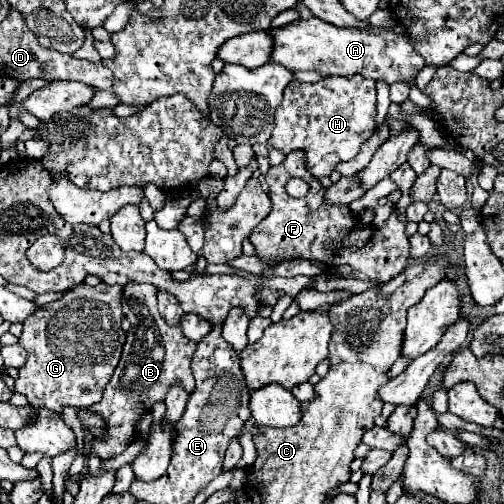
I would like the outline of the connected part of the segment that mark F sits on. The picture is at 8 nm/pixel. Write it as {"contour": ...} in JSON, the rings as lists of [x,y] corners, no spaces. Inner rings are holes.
{"contour":[[[291,152],[279,166],[269,168],[265,176],[269,184],[269,196],[273,202],[271,214],[255,228],[251,234],[251,244],[257,244],[257,256],[267,260],[275,258],[309,258],[319,260],[329,266],[351,264],[357,272],[355,278],[359,280],[377,280],[389,282],[393,276],[401,274],[409,264],[409,240],[405,236],[405,216],[395,216],[385,222],[383,230],[367,226],[361,218],[353,216],[347,206],[325,206],[323,192],[325,188],[319,184],[315,176],[309,176],[305,170],[303,152]],[[291,176],[303,176],[303,180],[311,186],[309,194],[301,200],[291,198],[285,192],[285,184]]]}

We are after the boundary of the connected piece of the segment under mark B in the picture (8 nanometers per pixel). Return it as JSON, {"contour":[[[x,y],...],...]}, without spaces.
{"contour":[[[129,282],[123,286],[125,300],[123,300],[123,312],[127,320],[131,322],[131,330],[127,332],[121,364],[117,364],[105,394],[99,404],[93,404],[89,410],[101,414],[107,422],[107,432],[99,440],[95,438],[91,444],[91,450],[83,448],[83,454],[89,452],[97,454],[99,458],[109,458],[121,454],[137,436],[137,424],[139,420],[153,412],[153,406],[165,400],[165,394],[173,384],[187,388],[187,392],[193,392],[195,378],[191,372],[191,356],[195,352],[193,340],[185,338],[181,332],[181,326],[167,326],[165,320],[157,312],[157,298],[155,298],[155,286],[151,284],[139,284]]]}

